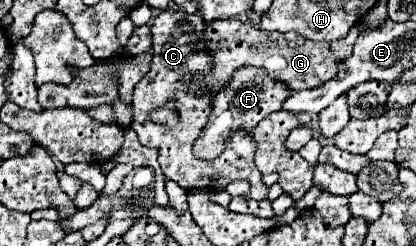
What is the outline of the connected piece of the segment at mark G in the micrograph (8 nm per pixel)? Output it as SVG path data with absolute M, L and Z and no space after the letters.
M213 20L213 22L207 22L203 30L205 48L213 60L213 68L207 74L195 72L195 78L187 82L187 90L195 92L195 90L209 88L211 92L217 92L231 82L233 72L245 66L263 68L271 78L275 78L277 82L283 82L291 92L313 90L337 76L339 64L351 56L353 44L363 32L365 32L365 26L355 24L343 40L313 42L295 32L285 32L285 34L265 32L241 20Z

